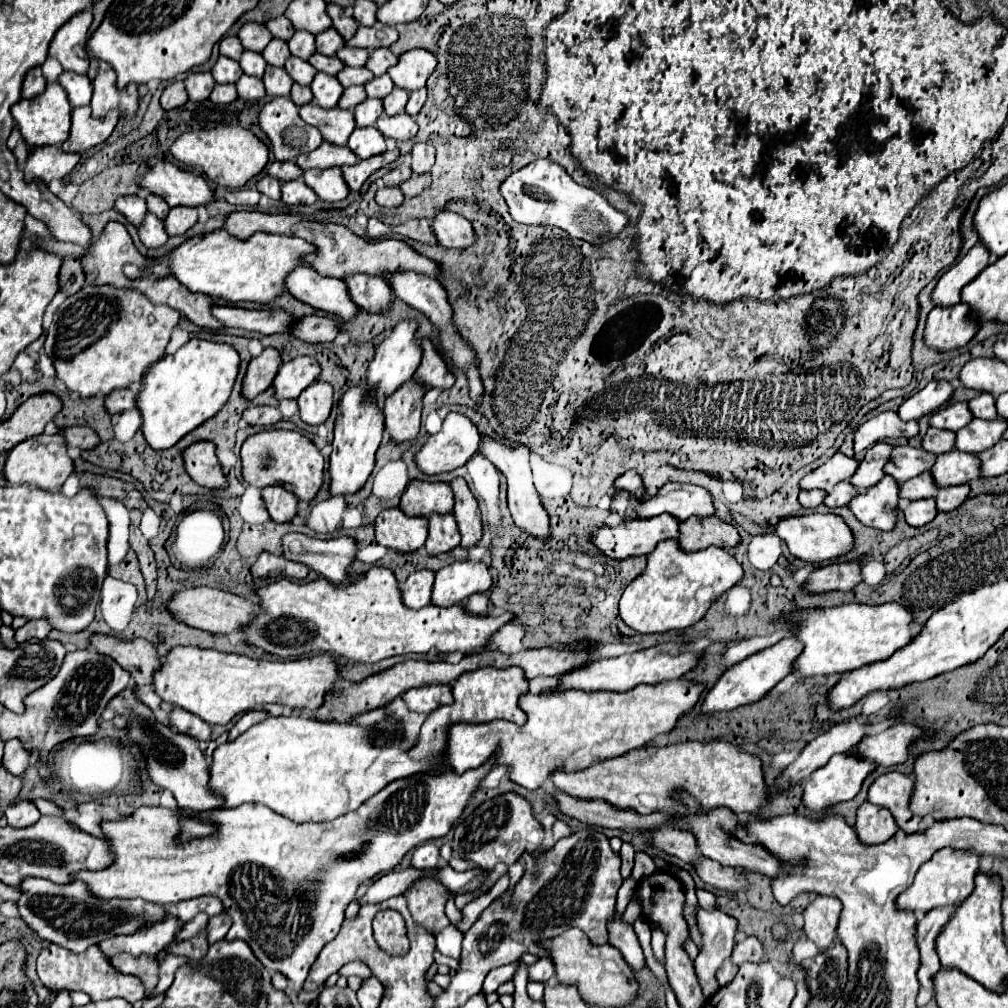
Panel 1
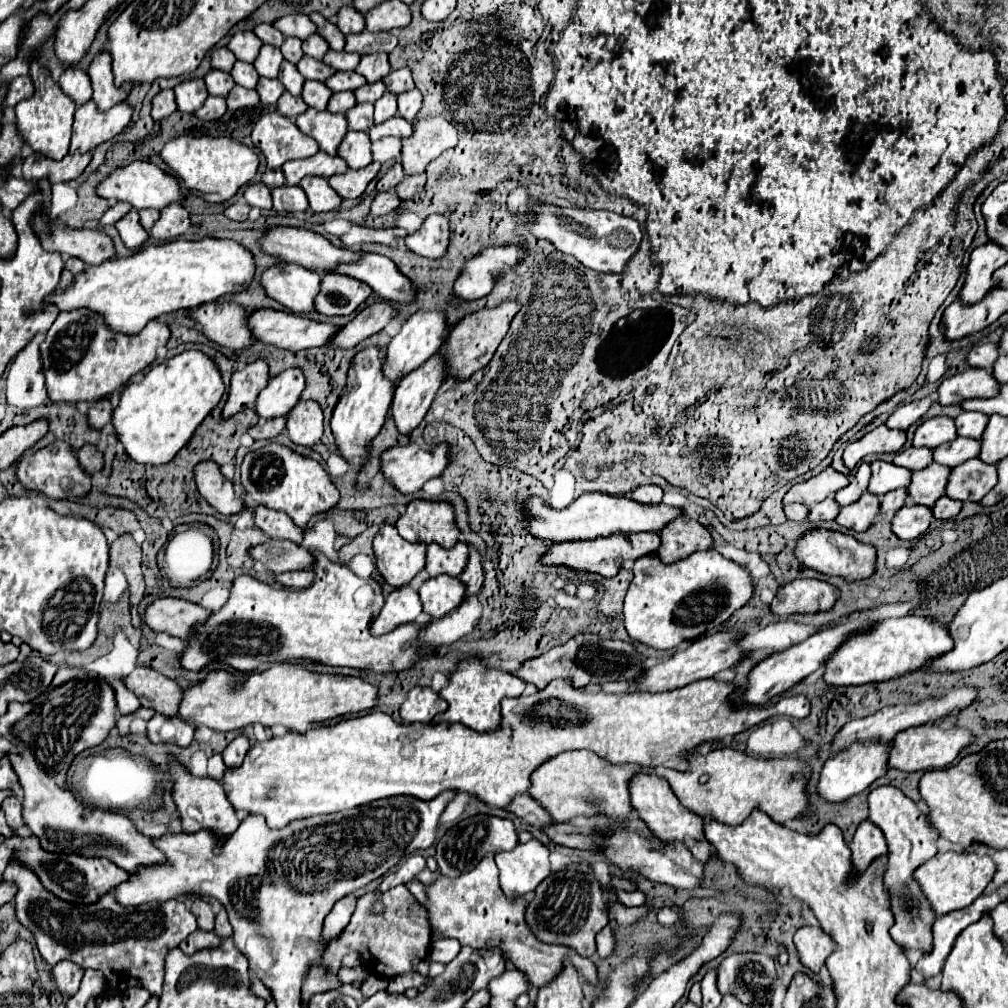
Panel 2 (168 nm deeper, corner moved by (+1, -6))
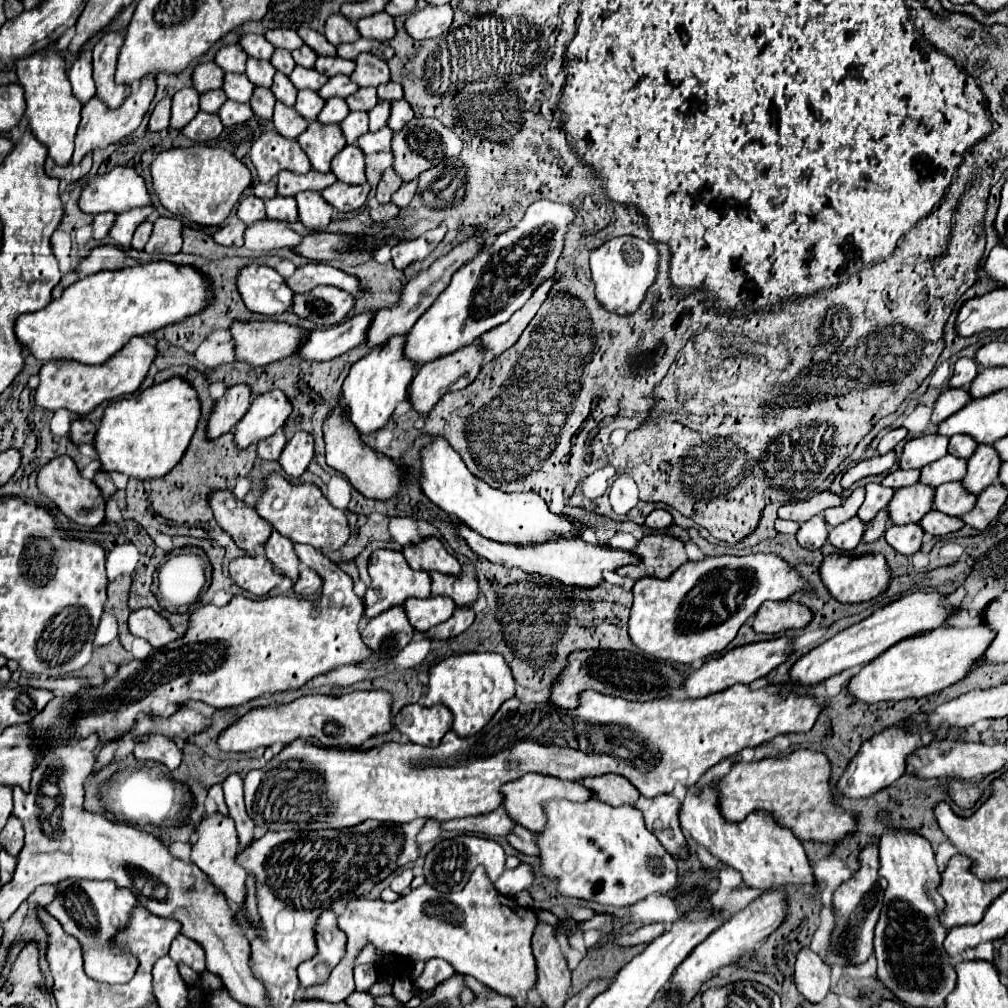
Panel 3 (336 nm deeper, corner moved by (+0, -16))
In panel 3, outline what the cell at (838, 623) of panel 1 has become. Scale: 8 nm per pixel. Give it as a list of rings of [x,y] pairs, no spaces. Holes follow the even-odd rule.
[[[979,624],[967,628],[941,626],[933,632],[901,640],[851,678],[849,694],[861,702],[881,702],[923,698],[933,692],[941,692],[943,688],[957,684],[957,680],[963,680],[983,660],[993,638],[995,632],[987,624]]]

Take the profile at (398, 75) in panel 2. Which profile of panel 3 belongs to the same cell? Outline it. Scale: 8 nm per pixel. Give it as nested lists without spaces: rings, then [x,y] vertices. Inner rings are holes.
[[[389,82],[389,84],[383,84],[383,86],[377,88],[377,96],[379,96],[379,100],[389,100],[389,102],[401,100],[403,98],[403,88],[397,82]]]

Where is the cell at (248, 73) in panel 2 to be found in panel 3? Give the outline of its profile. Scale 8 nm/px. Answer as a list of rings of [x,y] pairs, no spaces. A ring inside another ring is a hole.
[[[225,74],[223,78],[223,92],[229,100],[235,102],[247,102],[253,94],[253,84],[243,74]]]

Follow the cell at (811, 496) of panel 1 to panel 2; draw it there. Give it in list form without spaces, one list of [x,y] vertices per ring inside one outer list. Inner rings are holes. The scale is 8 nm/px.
[[[788,504],[788,506],[784,506],[784,512],[786,512],[788,520],[796,520],[796,522],[808,518],[808,508],[804,504]]]

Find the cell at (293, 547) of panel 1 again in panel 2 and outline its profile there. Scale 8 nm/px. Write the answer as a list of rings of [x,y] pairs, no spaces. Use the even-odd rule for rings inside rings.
[[[270,540],[266,544],[254,546],[250,554],[254,560],[262,560],[274,574],[290,570],[310,570],[314,566],[312,552],[288,540]]]

